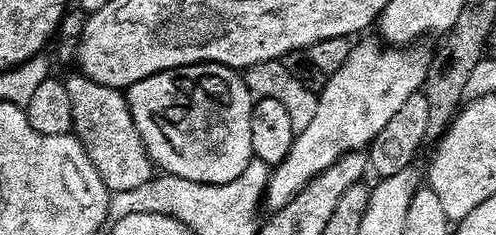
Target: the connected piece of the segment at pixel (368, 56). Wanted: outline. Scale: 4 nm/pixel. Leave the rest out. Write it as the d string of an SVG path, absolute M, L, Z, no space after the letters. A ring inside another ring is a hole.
M354 44L352 54L348 62L344 62L342 69L335 76L326 81L325 90L318 97L316 115L313 117L309 127L295 137L292 150L288 158L277 165L270 175L269 186L266 188L264 197L265 207L269 207L271 213L279 212L296 196L315 180L324 170L328 170L349 152L369 149L375 138L396 118L396 113L408 102L412 94L423 91L426 87L426 75L430 69L431 57L425 56L414 46L383 46L378 44Z

